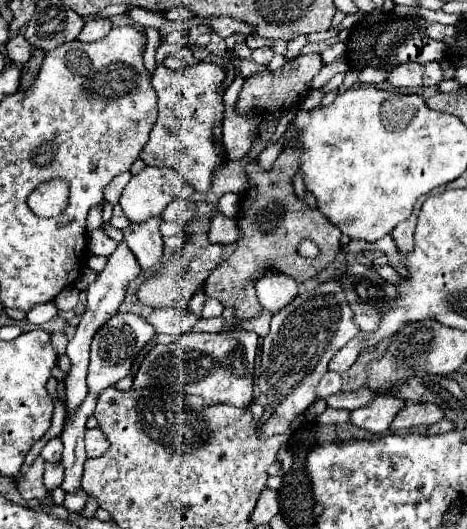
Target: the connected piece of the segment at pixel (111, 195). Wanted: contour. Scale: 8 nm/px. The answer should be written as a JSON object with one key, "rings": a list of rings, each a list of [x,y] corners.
{"rings":[[[121,172],[119,176],[115,176],[115,180],[111,180],[111,184],[107,184],[107,188],[105,188],[105,200],[111,202],[111,204],[119,202],[121,192],[123,192],[123,188],[127,186],[127,182],[129,182],[131,178],[133,178],[131,172]]]}

